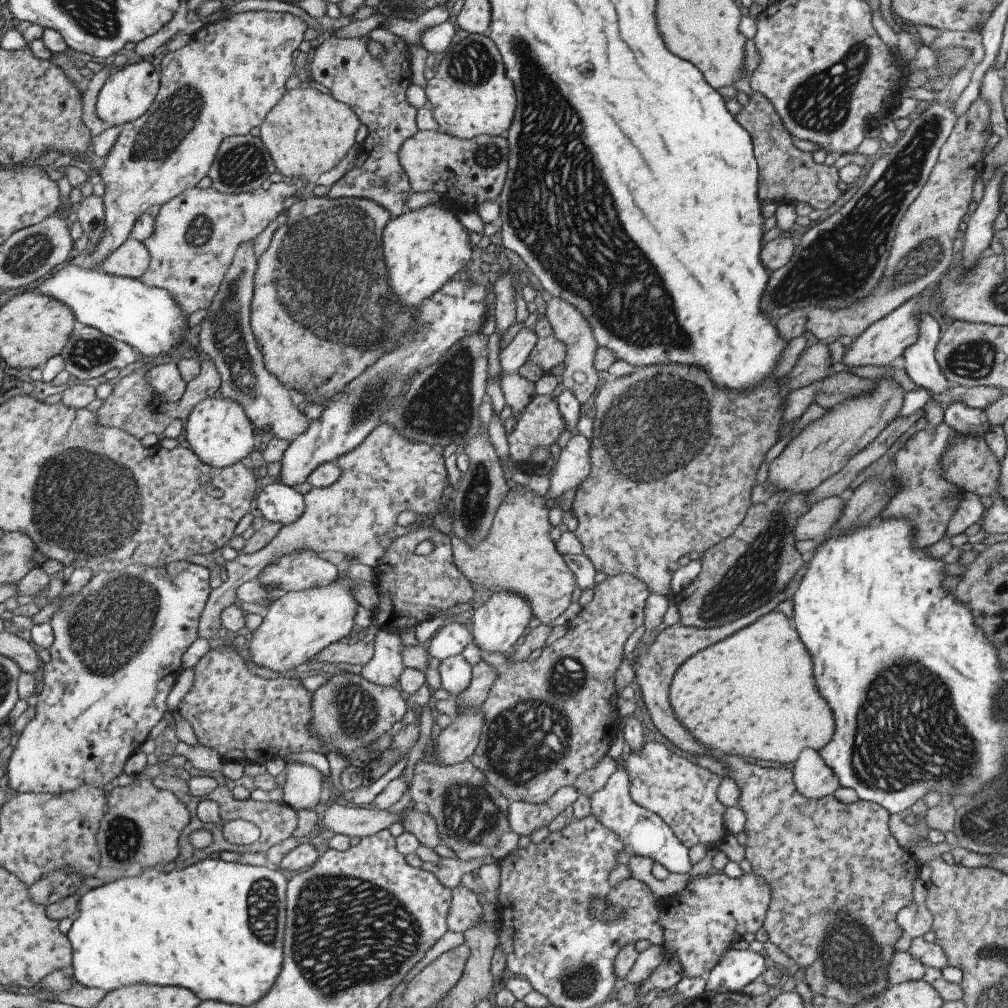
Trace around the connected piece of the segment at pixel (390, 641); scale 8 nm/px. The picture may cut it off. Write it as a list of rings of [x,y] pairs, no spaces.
[[[384,629],[382,646],[375,646],[373,659],[363,666],[360,674],[381,687],[398,688],[399,678],[405,671],[402,663],[402,641],[396,633]]]

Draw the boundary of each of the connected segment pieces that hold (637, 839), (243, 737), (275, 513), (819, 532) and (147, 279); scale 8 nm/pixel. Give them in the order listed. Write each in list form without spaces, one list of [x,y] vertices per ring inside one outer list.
[[[620,756],[618,759],[618,769],[606,781],[606,784],[590,795],[591,814],[594,815],[600,824],[603,824],[608,830],[623,842],[623,850],[628,856],[640,855],[648,857],[654,863],[660,863],[668,872],[678,872],[686,874],[690,872],[692,864],[688,857],[687,846],[674,834],[674,831],[652,811],[636,804],[629,793],[629,774],[627,773],[626,760]]]
[[[234,648],[212,649],[205,654],[193,668],[194,684],[189,693],[179,702],[178,712],[190,724],[197,740],[204,746],[216,749],[226,761],[244,764],[266,764],[270,759],[281,758],[292,752],[320,752],[326,755],[323,741],[310,732],[313,693],[303,688],[301,679],[270,678],[253,676],[244,660]]]
[[[281,482],[262,488],[256,502],[263,518],[282,526],[295,523],[305,509],[305,496]]]
[[[828,498],[814,503],[811,509],[796,521],[794,534],[798,541],[818,539],[820,543],[842,514],[842,498]]]
[[[283,180],[272,184],[267,190],[260,187],[243,193],[223,193],[212,186],[207,189],[194,187],[184,190],[160,207],[152,234],[142,242],[150,253],[151,261],[140,280],[148,286],[167,290],[185,315],[208,309],[221,288],[221,282],[239,246],[252,243],[272,220],[280,216],[284,211],[284,200],[294,195],[298,183],[296,180]]]

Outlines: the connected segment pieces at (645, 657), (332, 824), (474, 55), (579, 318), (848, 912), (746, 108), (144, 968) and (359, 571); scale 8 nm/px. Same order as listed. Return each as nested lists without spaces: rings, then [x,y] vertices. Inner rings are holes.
[[[788,586],[786,589],[782,589],[772,600],[763,604],[760,608],[754,610],[750,614],[739,618],[731,623],[723,624],[719,627],[710,627],[707,629],[698,627],[687,627],[682,623],[670,625],[665,630],[661,630],[660,634],[652,642],[644,642],[642,640],[633,651],[633,667],[635,672],[635,680],[640,685],[642,691],[642,698],[646,708],[650,714],[650,718],[654,723],[654,726],[664,735],[670,742],[674,743],[674,746],[678,746],[680,750],[688,752],[694,756],[704,753],[712,753],[709,749],[703,747],[690,733],[683,727],[683,724],[676,718],[674,714],[671,702],[669,701],[669,686],[671,685],[673,676],[682,666],[685,660],[688,660],[692,655],[699,653],[701,650],[732,636],[735,632],[743,629],[745,626],[751,625],[756,619],[761,616],[774,611],[774,608],[792,598],[795,590],[792,590],[792,586]]]
[[[333,804],[333,805],[329,805],[328,807],[329,808],[326,812],[326,815],[322,819],[322,825],[321,825],[322,830],[326,830],[326,831],[331,830],[331,832],[334,832],[334,834],[338,833],[339,835],[346,835],[349,837],[360,836],[361,838],[376,834],[377,832],[380,832],[381,830],[388,829],[390,827],[390,825],[394,822],[402,823],[403,821],[401,820],[401,814],[403,813],[403,810],[405,809],[405,808],[403,808],[401,813],[394,815],[394,814],[390,814],[390,812],[388,812],[386,809],[374,809],[374,808],[371,808],[370,806],[366,807],[366,808],[363,808],[363,807],[362,808],[354,808],[354,806],[346,806],[346,804]]]
[[[470,33],[454,44],[424,90],[442,133],[461,139],[483,134],[498,136],[512,124],[516,108],[514,86],[504,72],[502,58],[488,34]]]
[[[552,296],[547,302],[545,314],[551,322],[556,338],[561,340],[567,348],[566,358],[562,362],[565,363],[566,369],[564,374],[559,377],[559,382],[566,389],[571,390],[578,402],[583,405],[594,394],[594,390],[598,386],[598,371],[594,367],[597,340],[592,325],[582,316],[579,308],[573,307],[571,302],[565,301],[562,297]]]
[[[718,754],[717,757],[729,766],[731,772],[728,777],[732,777],[741,790],[738,810],[745,812],[747,822],[740,828],[749,840],[744,846],[745,858],[754,866],[752,872],[771,886],[772,900],[763,922],[770,942],[791,958],[795,970],[814,995],[832,996],[850,1006],[882,993],[889,986],[888,965],[896,941],[904,933],[897,923],[897,914],[902,907],[913,902],[912,883],[920,873],[920,862],[911,852],[905,852],[905,848],[899,846],[890,833],[888,820],[891,814],[870,801],[846,804],[834,795],[821,799],[806,798],[796,788],[792,766],[762,768],[734,755]],[[794,824],[796,850],[792,846],[788,856],[776,856],[780,838],[786,838],[788,842],[790,826]]]
[[[752,91],[746,105],[742,105],[739,114],[734,116],[736,122],[751,134],[754,156],[760,174],[758,194],[760,200],[768,202],[807,202],[813,210],[830,208],[842,195],[838,189],[839,170],[834,166],[816,163],[812,159],[812,152],[802,151],[794,146],[791,134],[784,126],[780,115],[775,111],[772,103],[758,91]]]
[[[204,859],[182,869],[166,868],[168,872],[160,870],[144,870],[144,876],[120,877],[118,880],[97,887],[84,893],[79,900],[79,914],[74,919],[70,931],[67,933],[73,952],[74,978],[83,986],[104,988],[108,992],[114,989],[144,983],[158,986],[182,986],[194,990],[200,1000],[226,1002],[239,1007],[249,1007],[258,1002],[276,982],[282,962],[284,962],[284,918],[286,918],[286,878],[288,873],[274,870],[268,866],[241,865],[227,863],[221,859]]]
[[[358,563],[348,570],[348,578],[345,579],[345,582],[341,582],[338,578],[327,587],[288,591],[280,594],[270,604],[268,614],[264,616],[261,624],[249,634],[251,640],[248,648],[250,649],[252,660],[258,666],[264,666],[264,668],[270,668],[270,670],[276,670],[276,672],[292,670],[292,668],[296,668],[296,666],[300,666],[300,664],[304,664],[304,662],[314,658],[325,646],[348,635],[350,630],[352,630],[352,626],[354,626],[354,615],[356,614],[356,604],[358,603],[352,593],[352,584],[357,581],[372,581],[374,572],[375,570],[371,566]]]

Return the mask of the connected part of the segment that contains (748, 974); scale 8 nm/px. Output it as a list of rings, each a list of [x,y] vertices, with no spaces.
[[[753,948],[741,949],[728,949],[726,953],[720,957],[716,966],[706,975],[707,983],[705,990],[708,993],[738,993],[742,988],[750,982],[760,978],[761,974],[767,968],[766,960]]]

